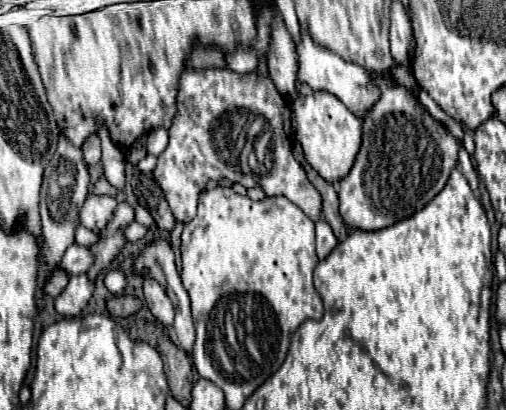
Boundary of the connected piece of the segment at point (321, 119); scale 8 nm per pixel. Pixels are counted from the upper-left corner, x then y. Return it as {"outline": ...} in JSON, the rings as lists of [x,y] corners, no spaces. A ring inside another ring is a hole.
{"outline":[[[316,90],[308,96],[296,96],[290,100],[290,124],[296,140],[302,144],[304,158],[326,182],[338,182],[350,172],[362,140],[362,120],[334,94]]]}

